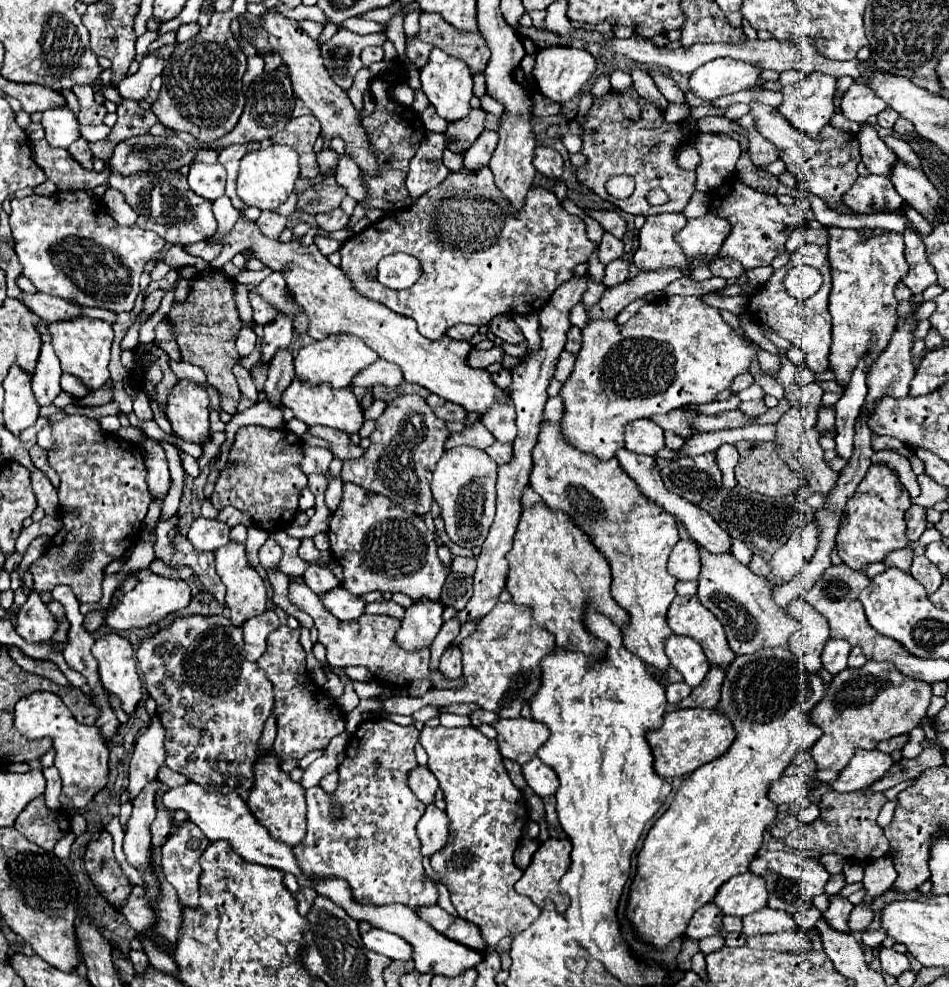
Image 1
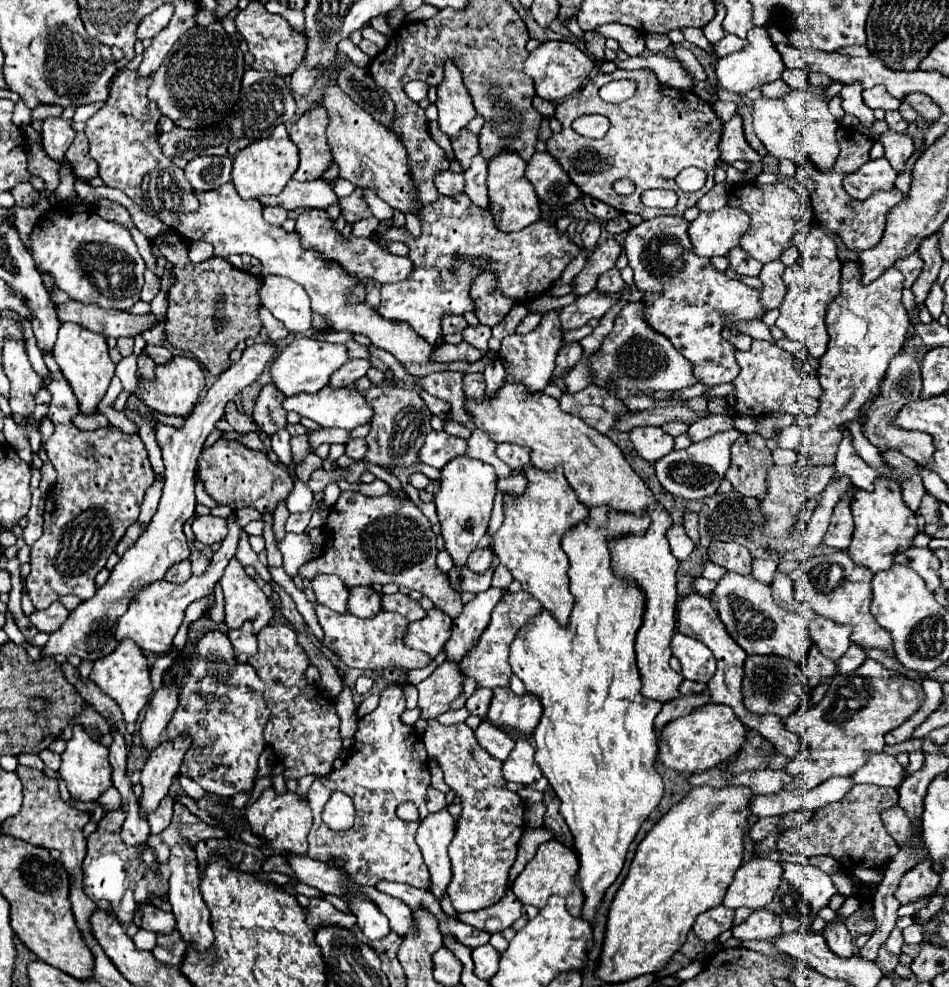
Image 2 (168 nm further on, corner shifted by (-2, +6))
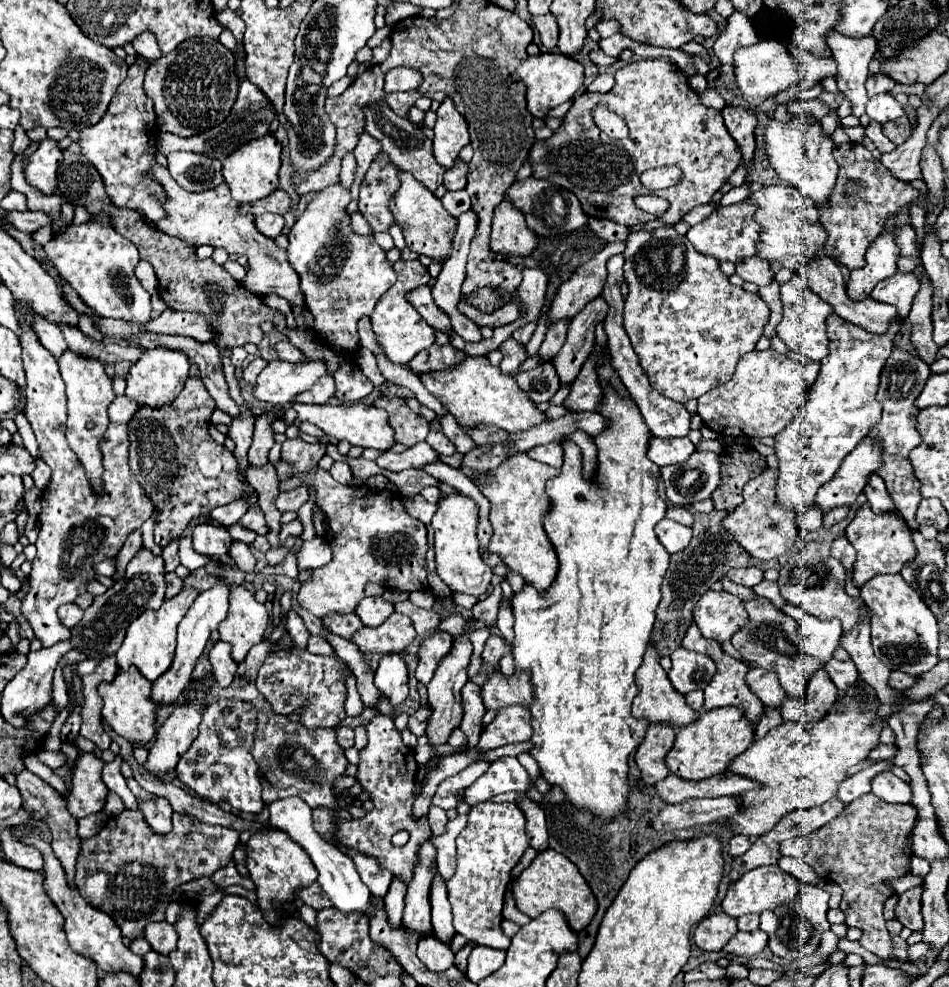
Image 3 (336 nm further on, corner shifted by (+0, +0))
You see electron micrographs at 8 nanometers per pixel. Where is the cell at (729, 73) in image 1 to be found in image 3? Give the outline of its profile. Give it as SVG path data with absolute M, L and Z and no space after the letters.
M760 40L754 46L740 48L734 54L734 82L742 96L748 98L768 98L770 94L778 94L800 82L800 66L788 54L786 46L776 40Z

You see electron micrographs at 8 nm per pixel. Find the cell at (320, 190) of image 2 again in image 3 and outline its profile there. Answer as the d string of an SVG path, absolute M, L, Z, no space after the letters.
M274 190L270 196L254 202L254 204L242 204L242 206L240 206L240 212L242 212L242 214L250 212L250 214L254 214L254 216L258 216L258 214L262 214L262 212L286 214L286 212L290 210L290 206L292 206L290 194L288 194L286 190Z

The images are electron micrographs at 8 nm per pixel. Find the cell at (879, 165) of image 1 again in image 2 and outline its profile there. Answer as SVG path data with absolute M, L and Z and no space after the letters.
M854 82L854 84L848 84L840 90L840 98L842 98L842 108L846 114L852 114L860 120L862 126L870 126L874 122L874 114L872 110L864 104L862 100L862 84L860 82Z

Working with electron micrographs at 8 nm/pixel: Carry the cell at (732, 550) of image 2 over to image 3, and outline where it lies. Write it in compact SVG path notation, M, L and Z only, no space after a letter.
M748 566L748 568L732 568L726 574L732 582L736 584L744 584L748 588L754 588L756 584L760 584L764 580L764 570L758 566Z

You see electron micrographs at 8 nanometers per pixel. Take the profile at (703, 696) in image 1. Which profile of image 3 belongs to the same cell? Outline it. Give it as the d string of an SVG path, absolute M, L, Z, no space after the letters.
M650 724L644 742L636 750L636 762L642 770L644 784L656 784L666 778L668 768L664 756L674 744L676 728L672 724Z

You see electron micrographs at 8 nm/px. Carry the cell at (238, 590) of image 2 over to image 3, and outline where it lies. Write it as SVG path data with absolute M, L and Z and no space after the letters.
M238 584L230 586L230 610L218 626L220 640L232 644L232 658L242 662L248 650L264 638L270 616L264 604L256 602L254 594Z

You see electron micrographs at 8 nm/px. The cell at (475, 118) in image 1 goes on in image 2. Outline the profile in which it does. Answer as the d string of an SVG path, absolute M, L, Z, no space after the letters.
M464 128L460 132L460 138L456 138L456 142L452 142L452 150L456 160L462 164L462 170L468 170L472 158L478 152L478 136L472 136L468 132L468 128Z

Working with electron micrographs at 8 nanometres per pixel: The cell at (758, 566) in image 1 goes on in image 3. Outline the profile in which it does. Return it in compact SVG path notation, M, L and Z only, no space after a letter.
M784 604L782 612L796 620L800 634L804 636L804 652L826 664L832 658L834 650L840 646L840 620L818 620L816 616L810 616L808 612L792 604Z

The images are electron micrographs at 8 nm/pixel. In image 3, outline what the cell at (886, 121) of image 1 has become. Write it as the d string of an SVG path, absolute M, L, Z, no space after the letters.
M902 116L898 120L892 120L892 122L886 122L882 124L882 130L884 134L894 142L894 144L904 144L904 140L910 136L912 132L912 126L908 122L908 116Z

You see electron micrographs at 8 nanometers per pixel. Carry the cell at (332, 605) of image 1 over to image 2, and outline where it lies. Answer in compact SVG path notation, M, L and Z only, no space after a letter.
M366 586L350 590L348 610L358 618L374 618L382 610L382 594Z

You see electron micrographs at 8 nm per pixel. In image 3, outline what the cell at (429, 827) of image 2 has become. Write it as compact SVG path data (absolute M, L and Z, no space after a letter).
M434 872L434 880L432 880L432 888L430 888L434 936L438 940L442 940L444 944L452 946L456 932L454 932L454 926L452 926L452 908L450 908L446 892L448 892L446 880L440 876L440 872Z

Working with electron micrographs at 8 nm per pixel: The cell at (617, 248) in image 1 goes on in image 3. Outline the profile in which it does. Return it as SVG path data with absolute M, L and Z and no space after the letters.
M624 242L606 244L602 252L598 252L592 260L582 264L566 282L562 282L552 304L550 322L576 316L592 298L596 298L606 286L606 276L608 276L606 260L622 252L624 252Z

